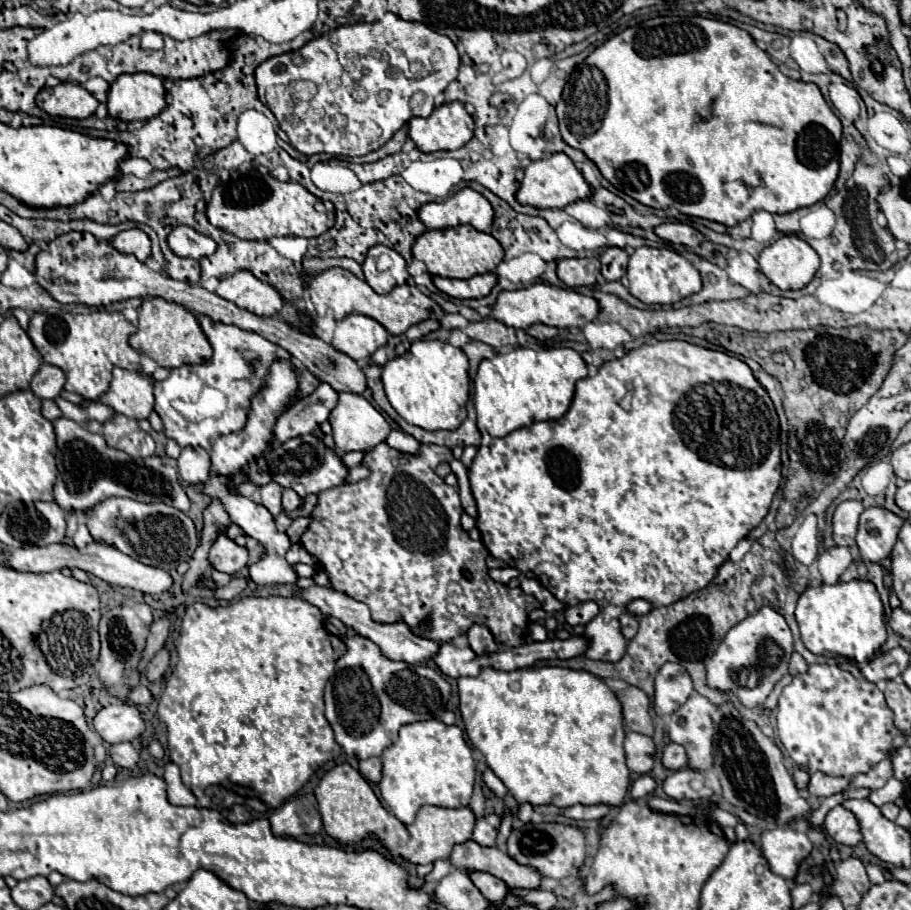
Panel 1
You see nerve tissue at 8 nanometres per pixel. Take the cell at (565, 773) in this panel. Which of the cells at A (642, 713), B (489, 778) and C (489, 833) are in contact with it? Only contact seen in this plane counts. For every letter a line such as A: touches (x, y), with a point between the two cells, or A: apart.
A: touches (621, 711)
B: touches (498, 778)
C: apart

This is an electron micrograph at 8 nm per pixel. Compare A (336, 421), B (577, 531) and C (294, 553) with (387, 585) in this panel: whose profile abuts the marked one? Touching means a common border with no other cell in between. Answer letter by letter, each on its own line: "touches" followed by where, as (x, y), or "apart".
A: touches (374, 446)
B: touches (485, 546)
C: touches (309, 553)

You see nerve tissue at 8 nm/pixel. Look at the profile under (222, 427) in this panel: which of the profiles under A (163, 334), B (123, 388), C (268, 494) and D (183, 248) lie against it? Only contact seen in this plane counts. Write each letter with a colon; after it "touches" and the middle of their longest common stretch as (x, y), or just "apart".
A: touches (210, 347)
B: touches (153, 396)
C: apart
D: apart

